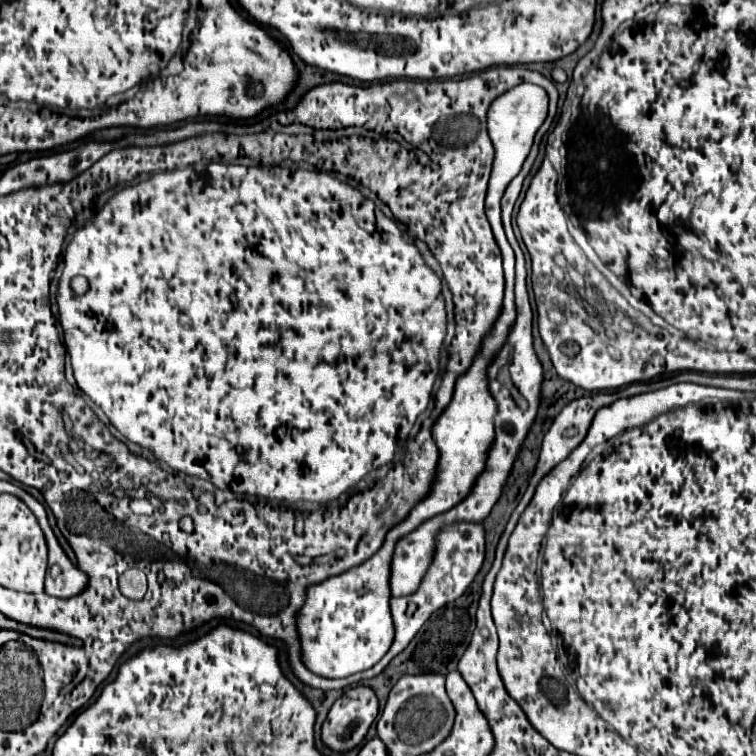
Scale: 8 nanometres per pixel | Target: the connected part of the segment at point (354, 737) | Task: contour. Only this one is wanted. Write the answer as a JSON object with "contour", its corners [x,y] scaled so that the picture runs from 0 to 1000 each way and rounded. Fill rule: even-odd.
{"contour":[[[470,909],[456,914],[438,935],[427,962],[425,962],[425,980],[430,988],[435,988],[443,996],[459,996],[470,988],[475,988],[491,962],[491,956],[496,954],[501,943],[501,933],[499,933],[499,922],[488,909]]]}

